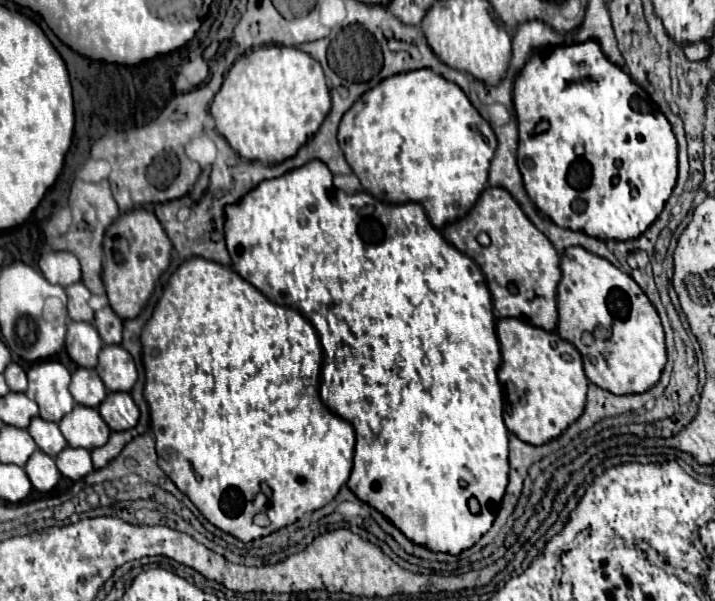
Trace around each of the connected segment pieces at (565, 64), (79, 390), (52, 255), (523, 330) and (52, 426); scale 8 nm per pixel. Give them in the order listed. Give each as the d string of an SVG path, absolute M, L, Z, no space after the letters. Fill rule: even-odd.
M587 40L581 44L571 46L553 46L545 54L531 54L527 64L521 68L521 72L515 78L513 88L513 102L517 112L517 124L519 124L519 168L523 172L525 188L535 206L549 216L557 226L569 228L569 230L583 230L589 236L595 236L599 240L633 240L635 236L641 236L659 216L663 210L663 204L669 200L675 180L677 180L677 140L673 136L669 120L663 116L663 112L655 106L655 102L649 98L649 94L617 64L613 64L599 48L595 40ZM545 120L549 128L545 132L531 132L535 130L537 122Z
M77 368L73 372L69 392L73 394L77 404L91 406L91 408L97 408L103 402L103 396L107 396L107 390L101 378L97 376L95 370L89 370L89 368Z
M67 250L43 252L39 258L39 268L51 284L69 286L69 284L75 284L81 280L79 260Z
M499 318L495 330L499 336L501 358L503 358L499 368L499 382L505 394L505 406L503 406L505 426L511 432L515 432L521 440L527 440L527 444L545 444L557 438L571 422L575 422L583 414L585 408L589 380L583 372L581 354L571 342L563 340L559 334L547 332L517 318Z
M39 416L31 420L29 434L35 440L35 444L39 446L39 450L43 450L45 454L49 454L53 458L67 446L67 440L63 438L59 426L55 422L47 422Z

